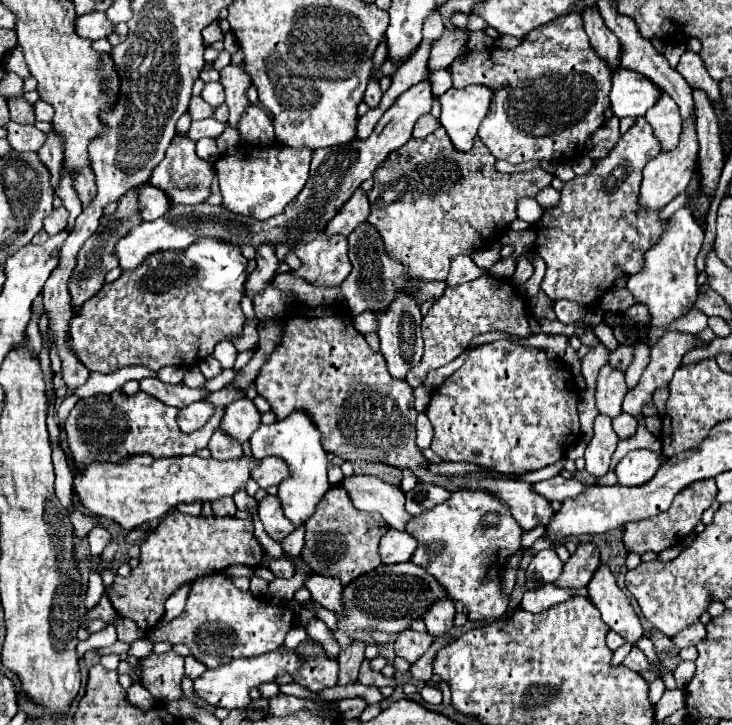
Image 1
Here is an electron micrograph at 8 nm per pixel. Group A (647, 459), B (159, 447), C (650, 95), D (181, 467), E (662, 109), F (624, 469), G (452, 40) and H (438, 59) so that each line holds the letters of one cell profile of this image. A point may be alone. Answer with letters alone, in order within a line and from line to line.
A F
B
C
D
E
G H

